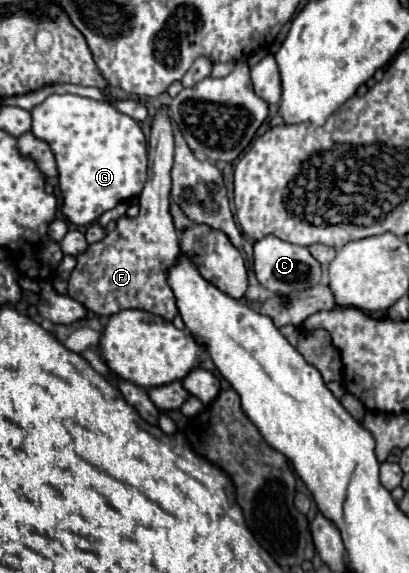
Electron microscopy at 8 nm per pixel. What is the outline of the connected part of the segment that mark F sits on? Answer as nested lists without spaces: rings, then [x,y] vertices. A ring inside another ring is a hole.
[[[161,108],[151,124],[149,136],[149,178],[141,192],[141,210],[137,216],[121,216],[115,230],[91,244],[79,258],[69,276],[67,296],[81,302],[97,316],[109,318],[121,310],[145,310],[165,320],[177,314],[175,296],[165,280],[165,268],[177,260],[179,236],[169,212],[171,198],[171,166],[173,166],[173,130],[169,114]]]

